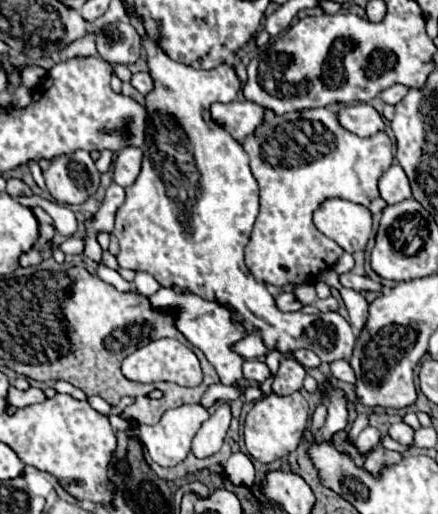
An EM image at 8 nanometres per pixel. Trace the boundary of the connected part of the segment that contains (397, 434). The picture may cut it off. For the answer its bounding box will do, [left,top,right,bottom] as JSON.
[389,422,413,444]

